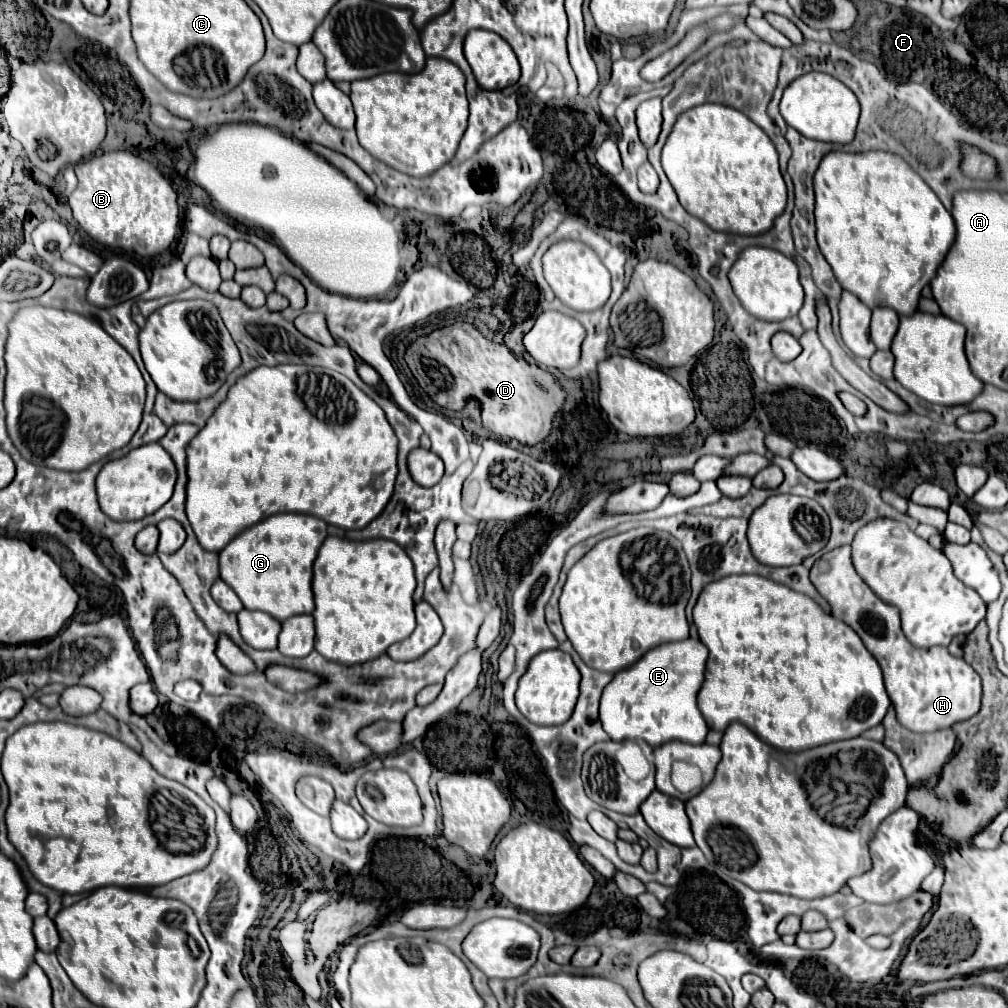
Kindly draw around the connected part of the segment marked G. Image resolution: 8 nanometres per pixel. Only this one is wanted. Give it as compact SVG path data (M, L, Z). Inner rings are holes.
M279 513L247 531L241 531L219 553L219 577L227 583L245 609L263 611L285 621L293 615L313 611L311 567L321 543L327 537L327 523L313 515Z

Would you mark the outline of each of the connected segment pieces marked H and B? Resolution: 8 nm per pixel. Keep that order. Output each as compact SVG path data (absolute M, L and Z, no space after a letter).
M839 547L829 553L825 553L815 565L811 567L811 583L821 593L821 597L829 603L831 615L847 623L865 643L869 653L877 659L877 663L883 669L885 689L889 693L889 699L897 711L897 721L907 727L913 733L933 733L939 729L951 729L955 723L967 721L981 709L981 679L975 673L975 669L961 657L953 657L947 647L931 647L931 649L917 649L913 647L907 637L901 631L899 623L899 611L897 607L881 601L869 585L857 575L853 563L851 563L851 547Z
M111 151L77 163L75 173L79 185L69 195L69 207L91 239L147 257L163 253L173 243L179 223L177 193L157 167L129 151Z

